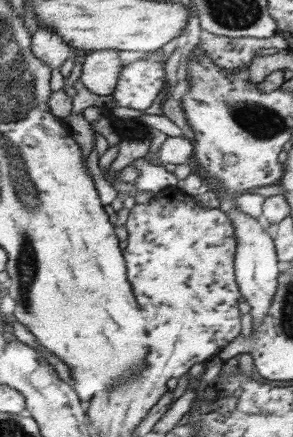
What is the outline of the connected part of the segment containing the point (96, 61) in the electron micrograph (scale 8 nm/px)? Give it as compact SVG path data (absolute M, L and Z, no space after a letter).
M99 49L83 62L79 80L97 95L111 95L115 93L124 67L119 59L119 49Z

